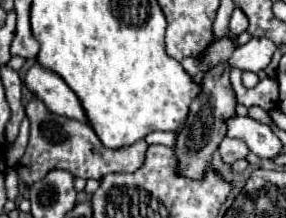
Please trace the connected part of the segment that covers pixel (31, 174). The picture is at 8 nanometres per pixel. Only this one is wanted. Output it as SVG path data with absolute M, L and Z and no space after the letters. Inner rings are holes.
M31 99L29 105L25 107L25 113L31 121L31 135L29 135L29 145L23 153L23 157L19 159L17 165L17 175L21 179L21 183L25 183L27 187L31 187L31 183L37 183L39 179L43 179L49 171L53 169L63 169L69 171L75 177L83 177L83 179L103 179L109 173L133 173L143 165L145 153L147 153L147 141L137 141L131 147L123 147L117 151L105 149L99 141L99 137L95 135L95 131L81 121L69 119L69 117L57 117L55 113L51 113L43 101L39 99Z

